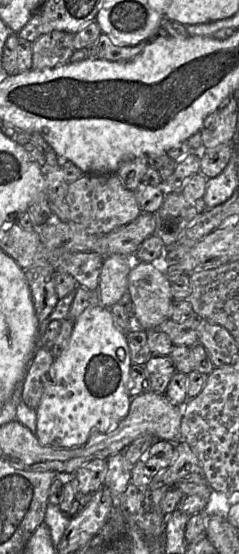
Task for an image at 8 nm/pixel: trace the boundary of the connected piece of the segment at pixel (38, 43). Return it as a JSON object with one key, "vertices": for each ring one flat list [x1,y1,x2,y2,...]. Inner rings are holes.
{"vertices":[[54,30,32,42,34,69,54,68,69,62,74,53,74,34]]}

